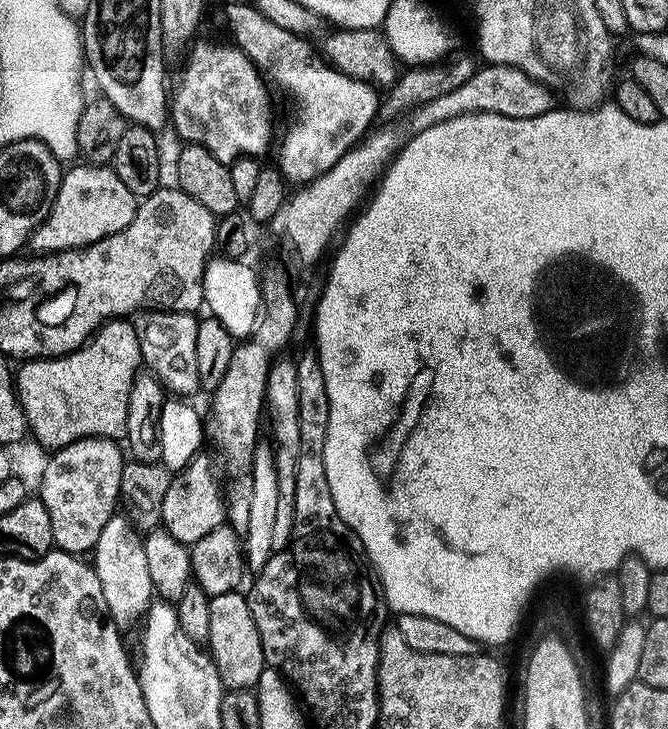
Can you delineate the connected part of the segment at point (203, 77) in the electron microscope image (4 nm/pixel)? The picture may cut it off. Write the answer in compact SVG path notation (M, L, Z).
M203 40L193 43L187 53L188 65L180 76L180 89L177 92L175 89L170 100L171 127L176 127L181 141L210 150L218 162L226 165L234 165L244 157L264 158L272 144L272 104L268 101L269 85L265 77L254 66L252 59L239 48L222 48Z

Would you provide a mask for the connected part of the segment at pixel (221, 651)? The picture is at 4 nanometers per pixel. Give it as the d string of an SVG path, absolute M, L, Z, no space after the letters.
M243 591L211 597L210 634L206 644L208 648L212 647L210 659L216 664L227 691L250 692L259 689L260 679L266 667L262 634L258 634L258 622L254 622L254 614Z

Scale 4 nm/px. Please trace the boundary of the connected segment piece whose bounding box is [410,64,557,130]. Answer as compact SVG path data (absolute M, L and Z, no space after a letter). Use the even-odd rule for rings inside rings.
M488 64L481 67L459 90L445 94L434 102L426 102L411 113L410 121L416 130L433 128L442 122L450 122L454 118L463 116L477 116L478 114L498 114L504 118L515 120L529 120L546 115L557 107L552 97L553 89L546 84L539 84L530 74L518 70L514 66Z

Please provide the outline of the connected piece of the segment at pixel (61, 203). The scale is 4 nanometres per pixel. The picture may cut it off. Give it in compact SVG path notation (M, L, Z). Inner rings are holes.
M106 166L106 168L69 167L64 173L64 181L56 199L56 205L52 207L52 213L48 215L48 221L31 238L30 248L33 248L31 251L36 254L55 254L74 252L78 248L89 248L91 244L97 244L126 230L126 226L130 226L130 222L134 222L137 207L138 199L122 182L112 166Z

